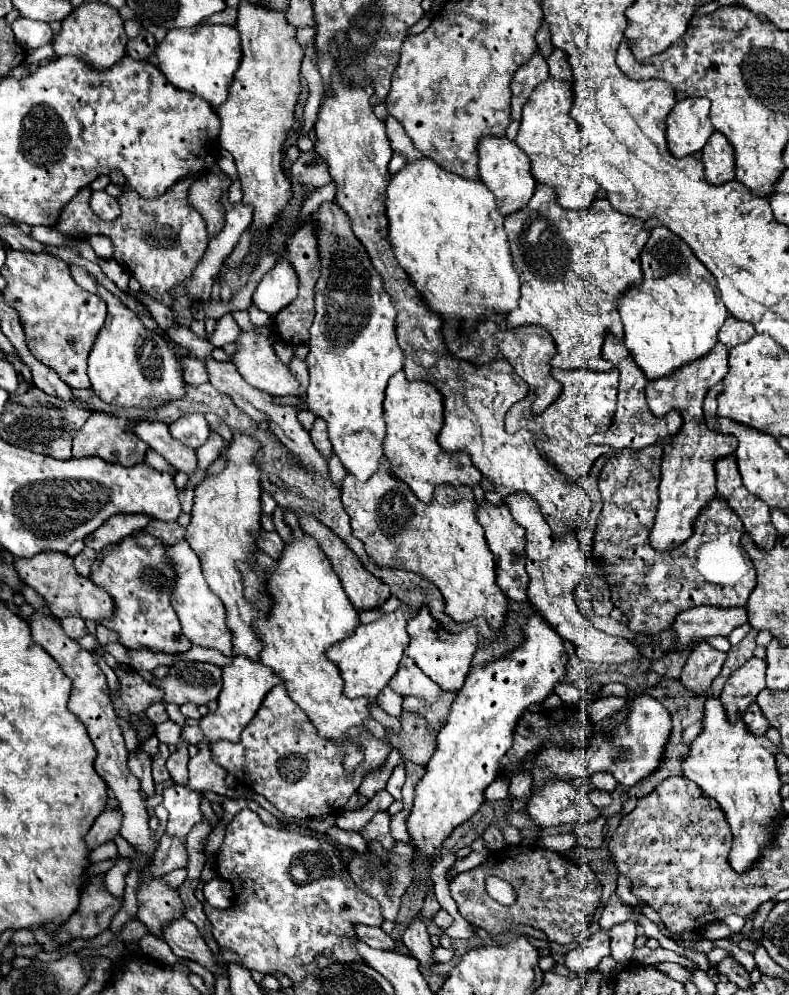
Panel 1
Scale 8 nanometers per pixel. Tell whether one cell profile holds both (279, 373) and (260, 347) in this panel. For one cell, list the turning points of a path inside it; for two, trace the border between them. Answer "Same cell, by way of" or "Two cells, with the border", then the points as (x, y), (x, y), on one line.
Same cell, by way of (267, 359)

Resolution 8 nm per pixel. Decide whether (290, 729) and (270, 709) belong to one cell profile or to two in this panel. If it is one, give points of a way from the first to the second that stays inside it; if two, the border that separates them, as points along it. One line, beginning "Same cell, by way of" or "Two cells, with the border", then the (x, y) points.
Same cell, by way of (278, 718)

